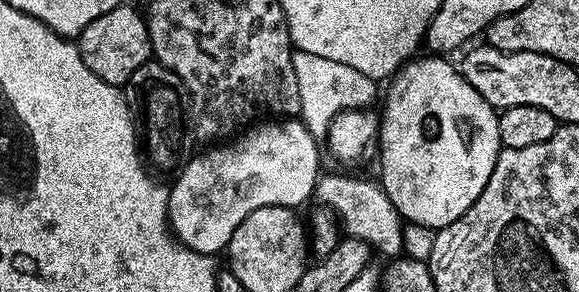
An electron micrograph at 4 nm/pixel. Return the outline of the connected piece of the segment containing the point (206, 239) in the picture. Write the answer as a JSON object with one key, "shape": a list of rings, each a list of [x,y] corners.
{"shape":[[[279,118],[274,122],[256,123],[230,142],[208,147],[211,148],[208,152],[196,151],[174,177],[175,185],[170,185],[167,193],[167,222],[176,241],[194,252],[219,254],[228,247],[234,231],[246,216],[259,207],[279,206],[295,210],[299,208],[298,204],[311,200],[316,180],[321,175],[319,148],[315,144],[318,144],[317,137],[304,126],[302,119]]]}

